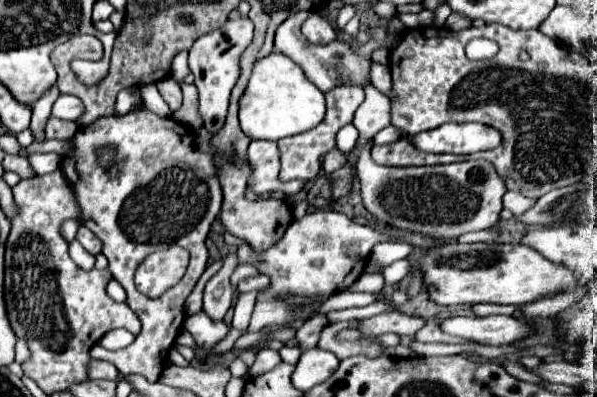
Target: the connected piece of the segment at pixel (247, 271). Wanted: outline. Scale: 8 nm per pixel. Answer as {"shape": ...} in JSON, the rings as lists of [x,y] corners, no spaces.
{"shape":[[[253,264],[239,265],[230,278],[232,286],[237,287],[238,283],[245,278],[258,276],[261,272]]]}

